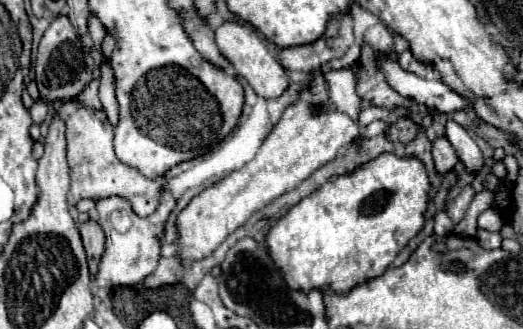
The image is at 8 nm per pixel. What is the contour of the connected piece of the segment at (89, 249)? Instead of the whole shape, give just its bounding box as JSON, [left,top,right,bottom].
[80,221,106,277]

